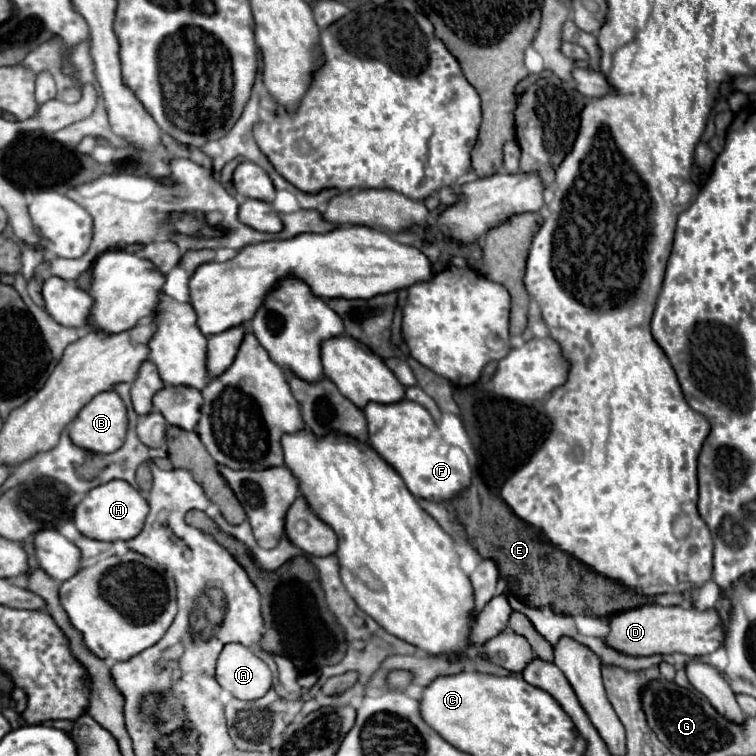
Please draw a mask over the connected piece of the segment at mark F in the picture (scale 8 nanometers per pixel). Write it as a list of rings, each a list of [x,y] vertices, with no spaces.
[[[403,399],[389,405],[367,403],[363,413],[369,423],[369,445],[403,477],[407,489],[415,497],[447,501],[461,489],[469,487],[471,467],[467,455],[453,445],[443,451],[443,437],[425,407]]]

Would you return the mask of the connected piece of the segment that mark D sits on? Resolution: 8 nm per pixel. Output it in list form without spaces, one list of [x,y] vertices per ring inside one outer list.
[[[641,605],[609,619],[609,635],[605,643],[623,655],[645,657],[645,655],[669,655],[683,653],[689,657],[713,653],[723,645],[725,629],[715,609],[697,611],[695,607],[661,607],[661,605]]]

